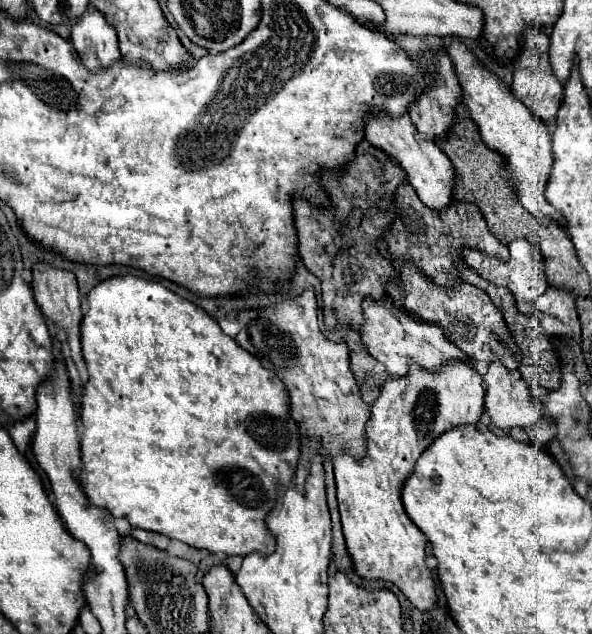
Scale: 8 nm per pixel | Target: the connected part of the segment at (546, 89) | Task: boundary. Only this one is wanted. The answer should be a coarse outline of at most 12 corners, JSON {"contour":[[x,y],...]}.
{"contour":[[524,30],[512,94],[536,118],[554,118],[562,82],[548,60],[548,34]]}

